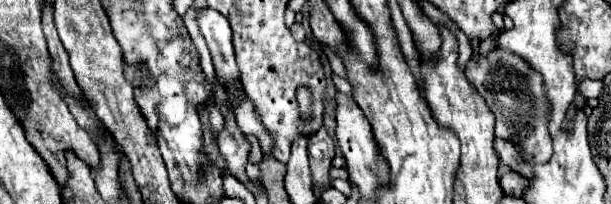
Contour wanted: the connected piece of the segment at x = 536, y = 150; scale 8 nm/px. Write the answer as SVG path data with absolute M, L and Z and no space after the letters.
M496 46L488 58L480 56L476 62L468 62L466 78L494 112L496 136L512 140L516 148L524 148L528 160L548 162L552 156L552 138L548 134L548 116L544 116L544 90L540 76L536 76L524 60L518 56L508 56L508 52L500 52Z

